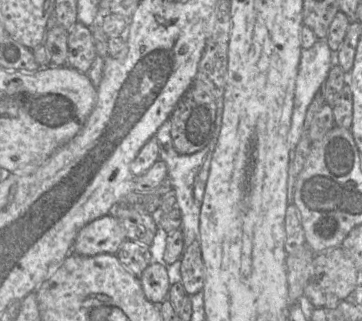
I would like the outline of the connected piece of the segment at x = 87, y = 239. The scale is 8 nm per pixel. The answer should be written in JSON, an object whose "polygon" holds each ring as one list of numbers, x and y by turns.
{"polygon":[[107,215,85,225,77,234,72,252,82,256,116,254,127,240,119,220]]}

